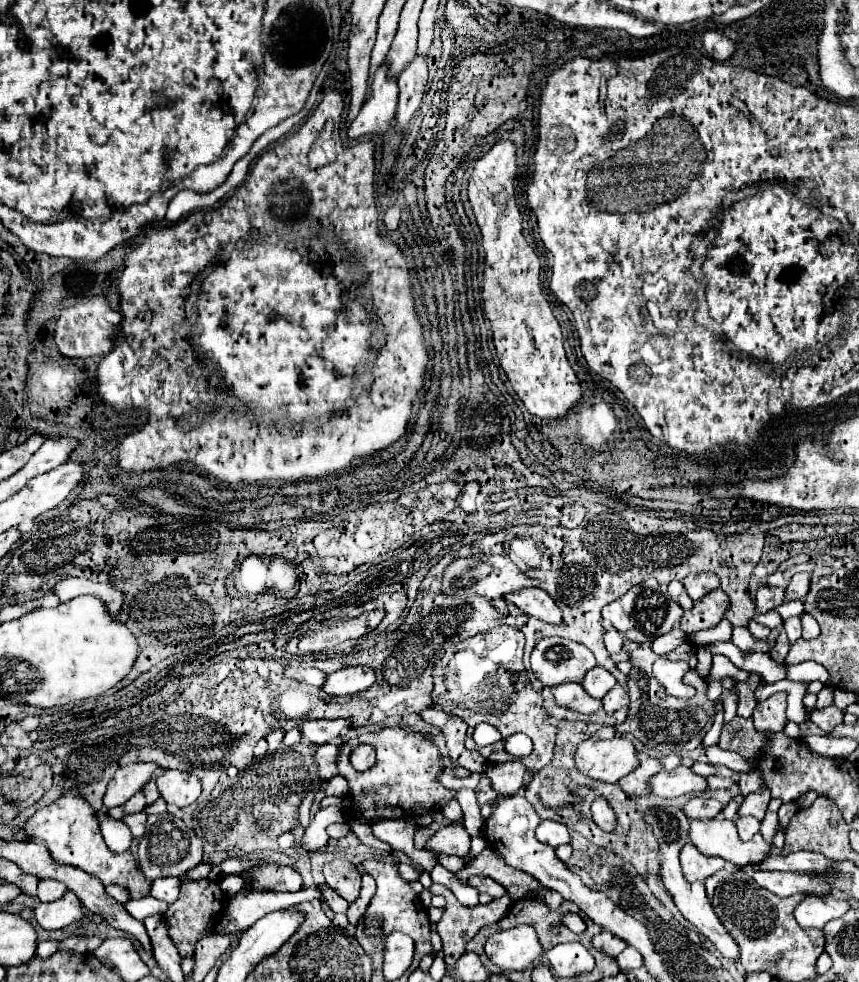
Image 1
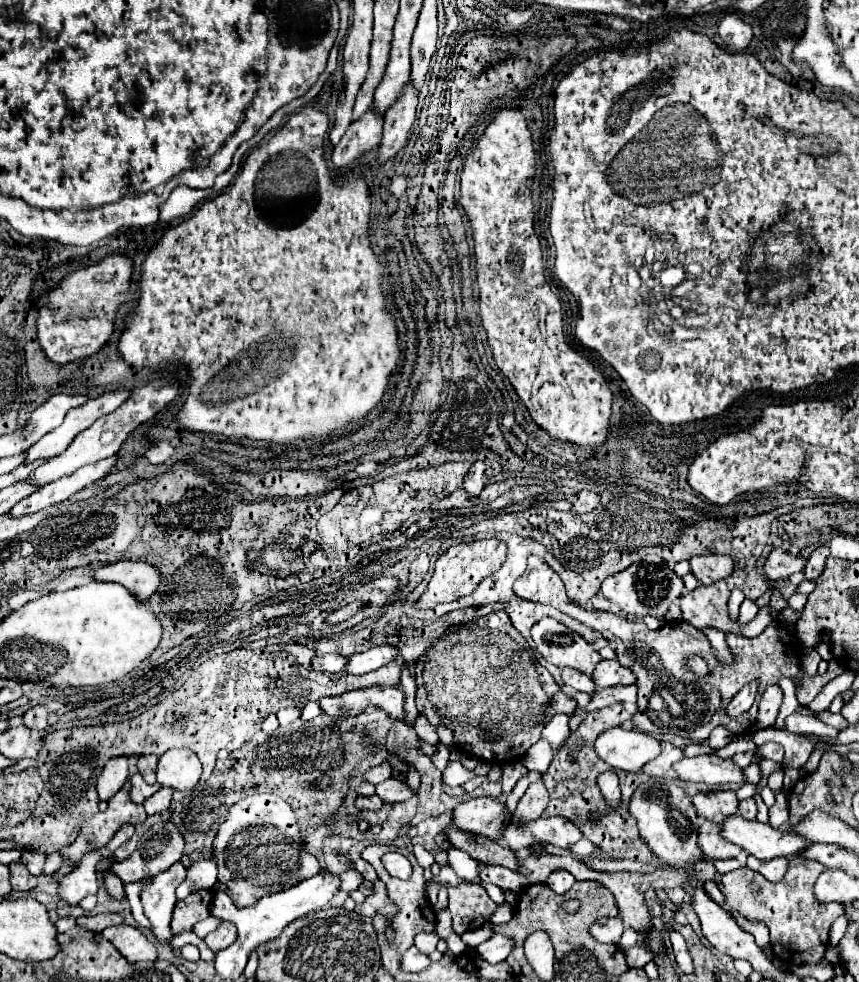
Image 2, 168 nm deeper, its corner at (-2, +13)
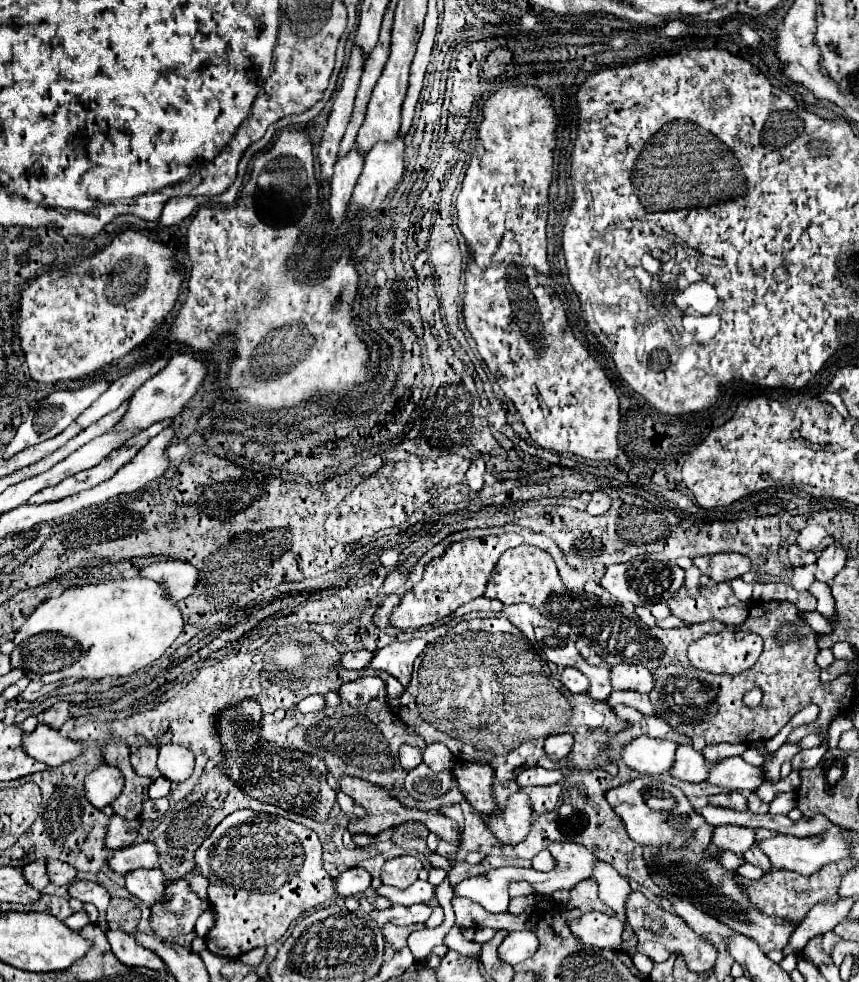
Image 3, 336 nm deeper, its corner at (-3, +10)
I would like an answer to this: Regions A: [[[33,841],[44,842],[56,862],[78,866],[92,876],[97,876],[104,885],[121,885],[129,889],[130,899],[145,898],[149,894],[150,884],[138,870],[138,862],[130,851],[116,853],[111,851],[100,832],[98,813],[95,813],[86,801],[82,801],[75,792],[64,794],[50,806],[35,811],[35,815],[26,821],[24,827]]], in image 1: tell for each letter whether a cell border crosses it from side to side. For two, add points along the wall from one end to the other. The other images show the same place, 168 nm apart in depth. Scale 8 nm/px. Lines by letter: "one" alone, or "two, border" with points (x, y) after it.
A: one

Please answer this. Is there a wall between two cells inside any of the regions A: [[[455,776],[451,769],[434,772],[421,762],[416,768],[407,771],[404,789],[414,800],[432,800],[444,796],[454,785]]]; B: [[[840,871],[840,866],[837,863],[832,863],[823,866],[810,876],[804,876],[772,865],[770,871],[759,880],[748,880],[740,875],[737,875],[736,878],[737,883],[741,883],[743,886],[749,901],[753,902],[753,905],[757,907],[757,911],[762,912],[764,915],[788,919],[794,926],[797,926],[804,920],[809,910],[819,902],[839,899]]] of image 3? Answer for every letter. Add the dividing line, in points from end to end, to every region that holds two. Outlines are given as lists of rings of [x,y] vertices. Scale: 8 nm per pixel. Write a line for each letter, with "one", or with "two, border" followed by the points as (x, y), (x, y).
A: one
B: one

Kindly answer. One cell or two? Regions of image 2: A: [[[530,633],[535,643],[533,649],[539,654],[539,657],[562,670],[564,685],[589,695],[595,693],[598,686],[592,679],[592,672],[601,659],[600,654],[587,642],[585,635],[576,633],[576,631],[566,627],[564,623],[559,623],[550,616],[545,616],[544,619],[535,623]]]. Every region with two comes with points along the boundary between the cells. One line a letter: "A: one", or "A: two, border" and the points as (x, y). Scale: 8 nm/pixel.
A: two, border (561, 669), (565, 665), (576, 668), (591, 676)

